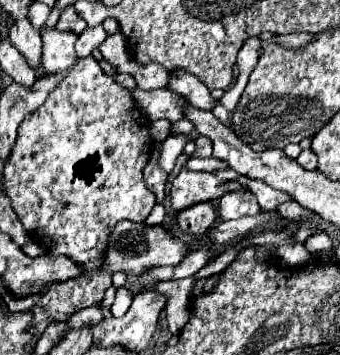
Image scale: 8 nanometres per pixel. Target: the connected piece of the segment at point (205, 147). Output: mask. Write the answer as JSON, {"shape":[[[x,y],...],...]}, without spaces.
{"shape":[[[197,137],[195,139],[195,153],[193,153],[193,157],[209,159],[211,157],[211,141],[205,139],[205,137]]]}

